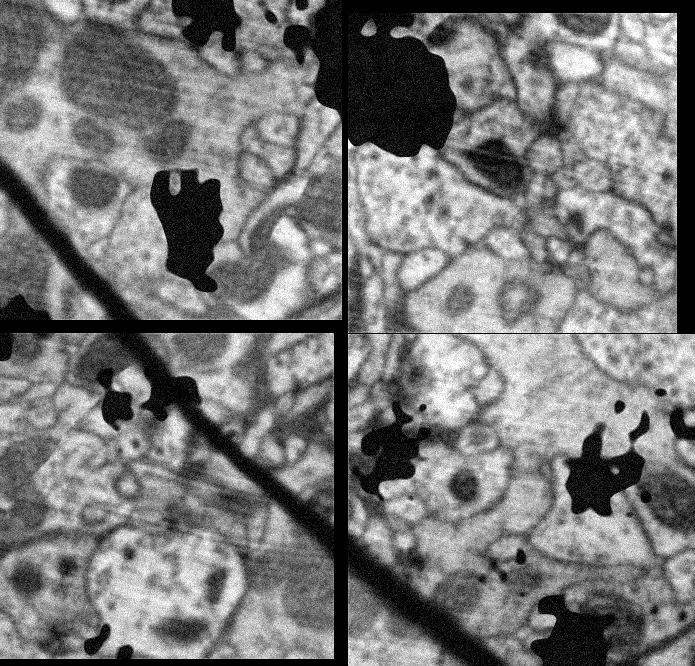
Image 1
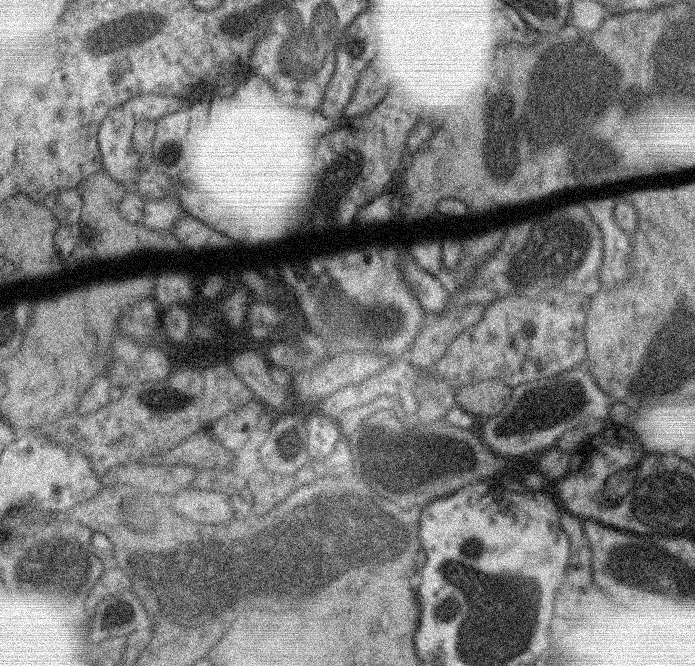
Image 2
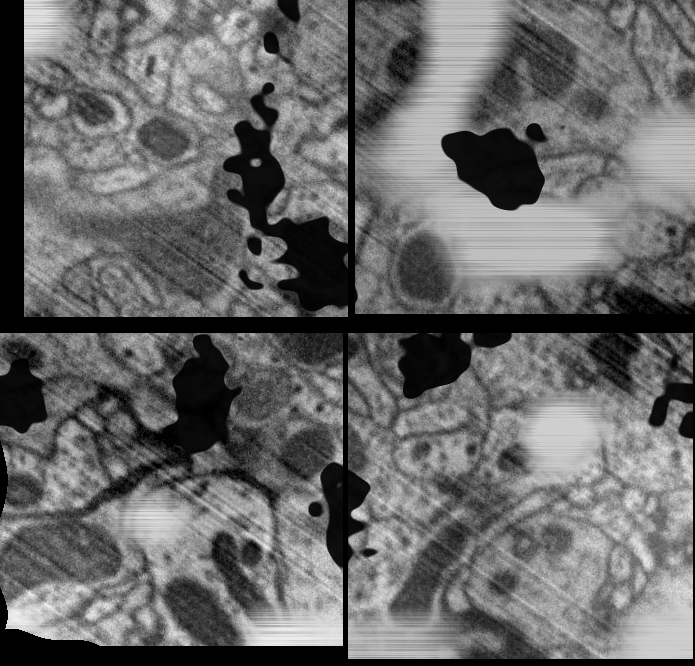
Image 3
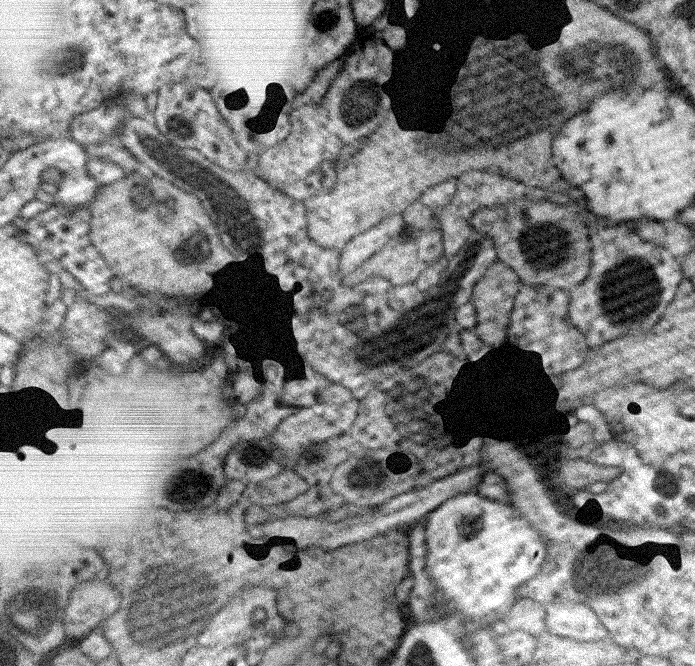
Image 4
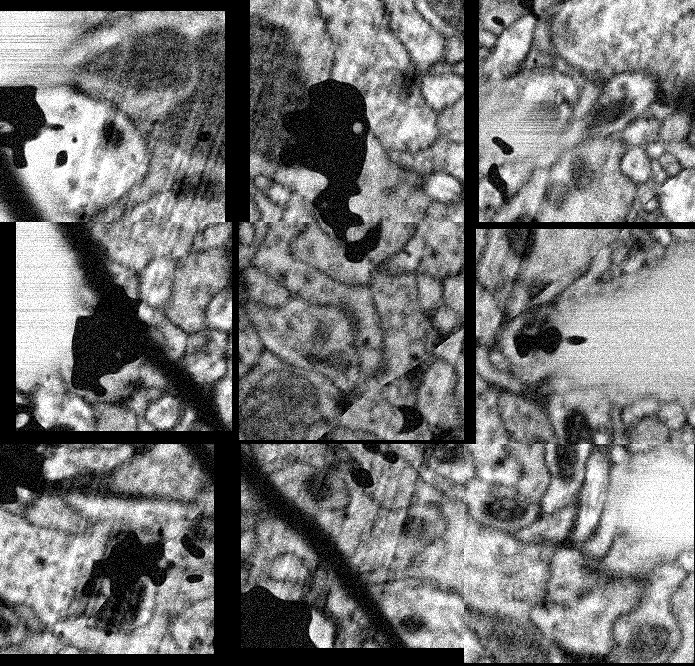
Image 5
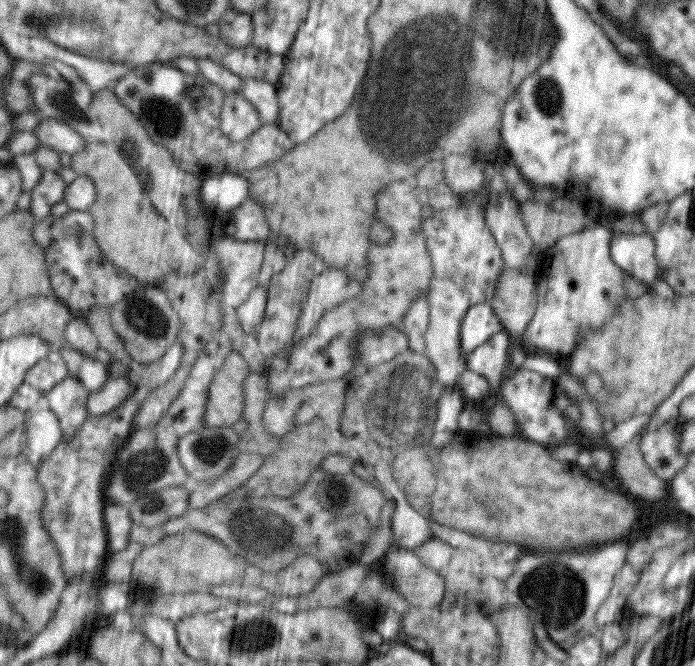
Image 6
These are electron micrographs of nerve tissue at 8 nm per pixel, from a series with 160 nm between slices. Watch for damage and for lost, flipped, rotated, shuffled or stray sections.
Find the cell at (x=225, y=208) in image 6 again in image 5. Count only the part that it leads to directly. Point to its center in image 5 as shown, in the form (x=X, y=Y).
(x=440, y=189)

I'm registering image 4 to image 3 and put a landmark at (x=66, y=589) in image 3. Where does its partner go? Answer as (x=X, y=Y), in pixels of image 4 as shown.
(x=623, y=610)

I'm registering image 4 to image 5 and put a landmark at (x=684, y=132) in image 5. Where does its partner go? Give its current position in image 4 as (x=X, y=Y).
(x=35, y=141)

